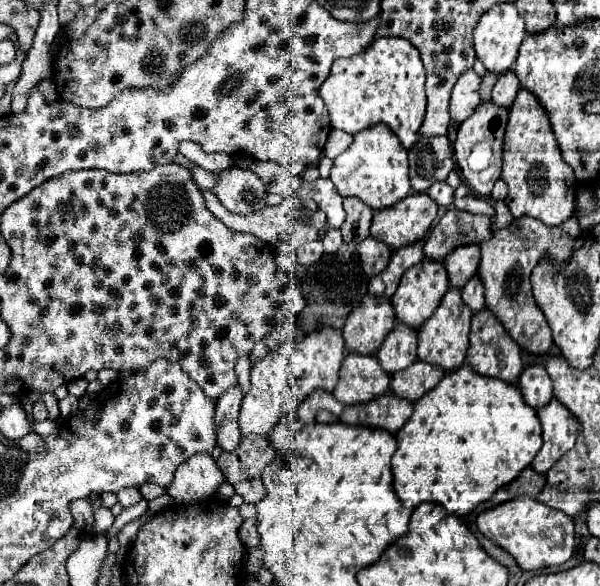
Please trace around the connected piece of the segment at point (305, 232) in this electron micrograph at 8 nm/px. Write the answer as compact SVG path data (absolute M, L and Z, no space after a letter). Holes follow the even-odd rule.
M203 192L205 196L205 202L207 202L207 208L225 224L229 226L231 230L237 230L237 232L247 232L247 234L253 234L257 236L259 240L267 242L267 244L275 244L275 242L287 242L291 244L293 248L299 248L301 244L305 242L311 242L311 240L317 240L319 238L319 232L325 228L325 214L321 210L311 210L307 208L305 204L301 204L297 198L287 198L283 200L279 206L267 206L251 216L235 216L231 212L227 212L221 202L217 200L215 194L211 192ZM293 212L301 212L301 218L295 220L293 218Z

